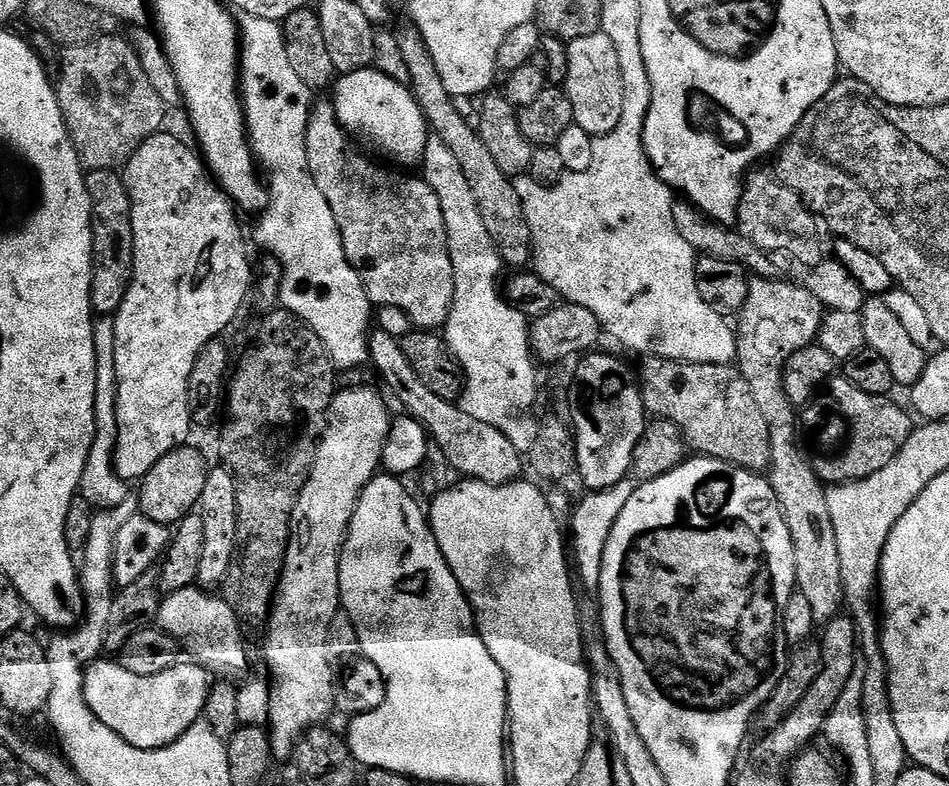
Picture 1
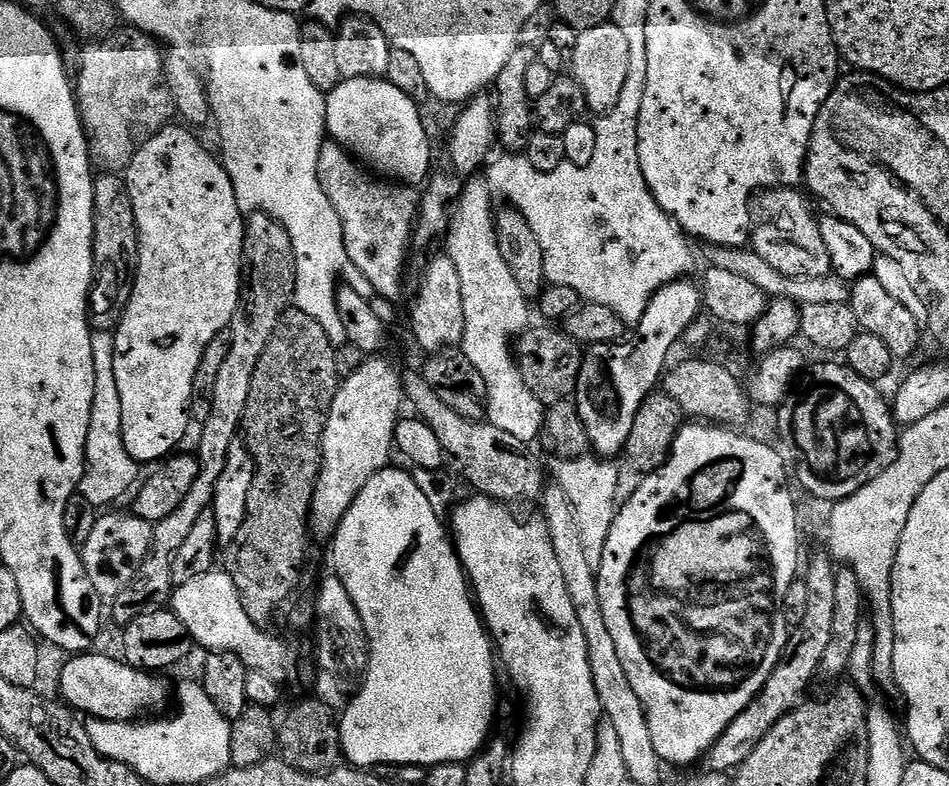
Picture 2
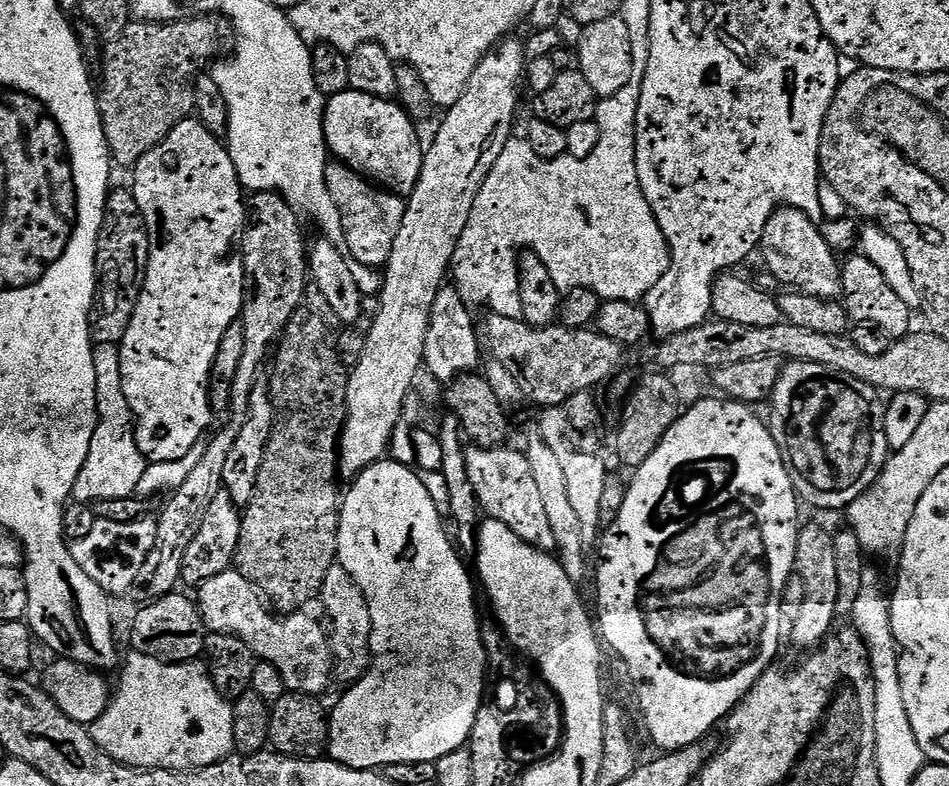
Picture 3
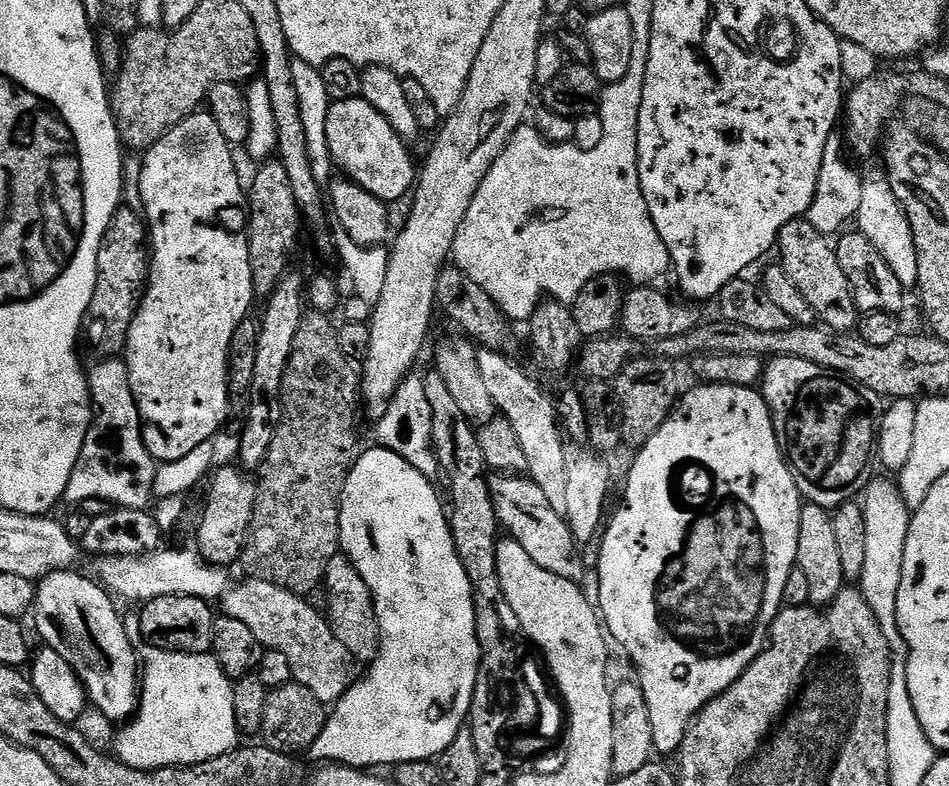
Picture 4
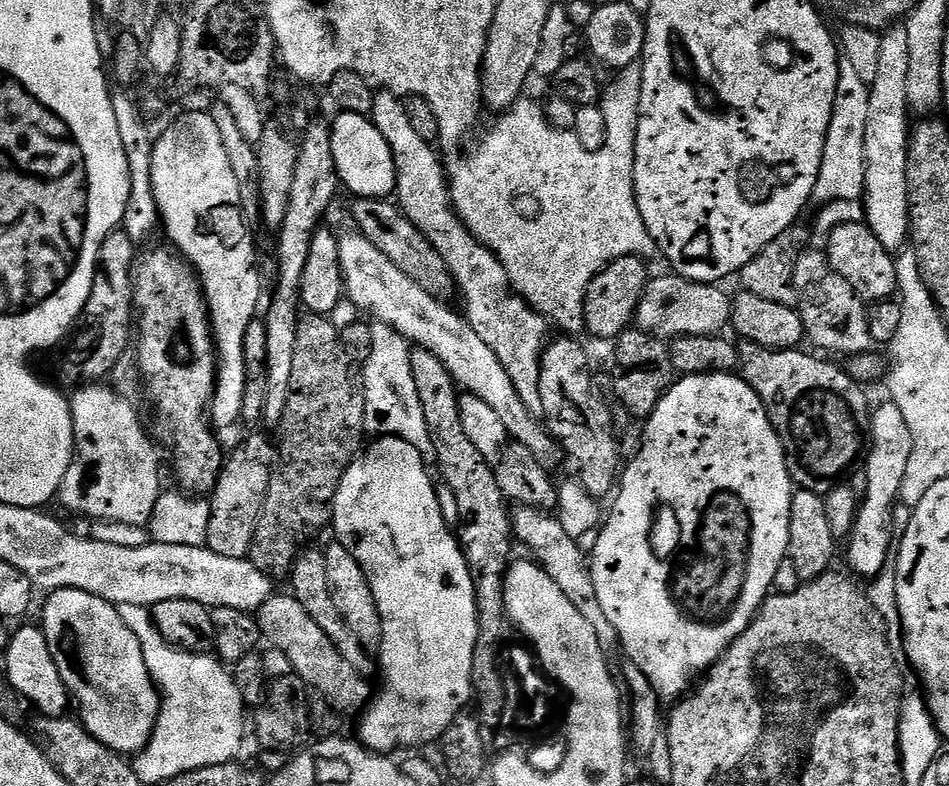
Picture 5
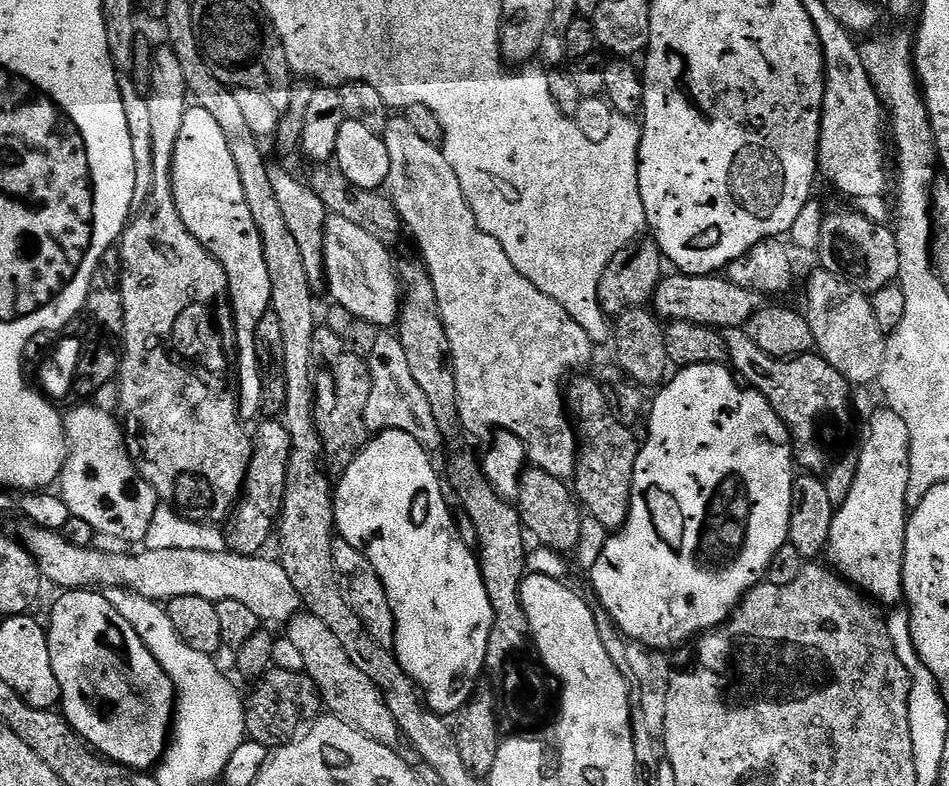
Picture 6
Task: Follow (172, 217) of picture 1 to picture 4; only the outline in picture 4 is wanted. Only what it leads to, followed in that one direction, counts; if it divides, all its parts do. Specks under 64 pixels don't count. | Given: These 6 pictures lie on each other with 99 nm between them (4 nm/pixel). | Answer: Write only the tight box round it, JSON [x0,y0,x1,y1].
[122,110,254,463]

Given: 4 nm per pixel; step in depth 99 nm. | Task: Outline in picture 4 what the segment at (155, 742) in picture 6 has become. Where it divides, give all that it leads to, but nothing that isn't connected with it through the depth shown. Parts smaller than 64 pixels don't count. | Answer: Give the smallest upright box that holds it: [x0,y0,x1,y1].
[34,570,142,721]

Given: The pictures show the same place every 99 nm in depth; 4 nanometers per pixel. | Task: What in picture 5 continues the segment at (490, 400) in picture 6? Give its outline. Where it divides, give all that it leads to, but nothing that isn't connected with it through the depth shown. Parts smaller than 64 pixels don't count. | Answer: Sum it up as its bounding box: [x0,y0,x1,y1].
[370,90,549,410]

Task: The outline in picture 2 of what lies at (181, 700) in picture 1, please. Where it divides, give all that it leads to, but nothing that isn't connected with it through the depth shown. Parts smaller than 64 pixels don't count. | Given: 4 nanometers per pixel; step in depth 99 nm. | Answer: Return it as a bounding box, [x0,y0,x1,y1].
[60,652,166,722]

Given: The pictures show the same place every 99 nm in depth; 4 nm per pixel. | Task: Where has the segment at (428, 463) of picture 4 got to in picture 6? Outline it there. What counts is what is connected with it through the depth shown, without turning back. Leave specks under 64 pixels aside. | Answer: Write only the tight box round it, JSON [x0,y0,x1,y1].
[363,332,442,449]

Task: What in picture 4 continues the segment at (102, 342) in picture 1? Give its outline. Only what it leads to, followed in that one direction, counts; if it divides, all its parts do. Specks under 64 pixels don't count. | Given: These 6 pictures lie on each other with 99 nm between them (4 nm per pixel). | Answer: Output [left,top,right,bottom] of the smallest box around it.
[64,359,157,509]

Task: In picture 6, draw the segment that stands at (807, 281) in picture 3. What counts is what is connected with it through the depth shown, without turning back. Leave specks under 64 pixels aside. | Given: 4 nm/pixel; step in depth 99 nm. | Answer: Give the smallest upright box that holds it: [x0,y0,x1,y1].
[802,267,886,385]

